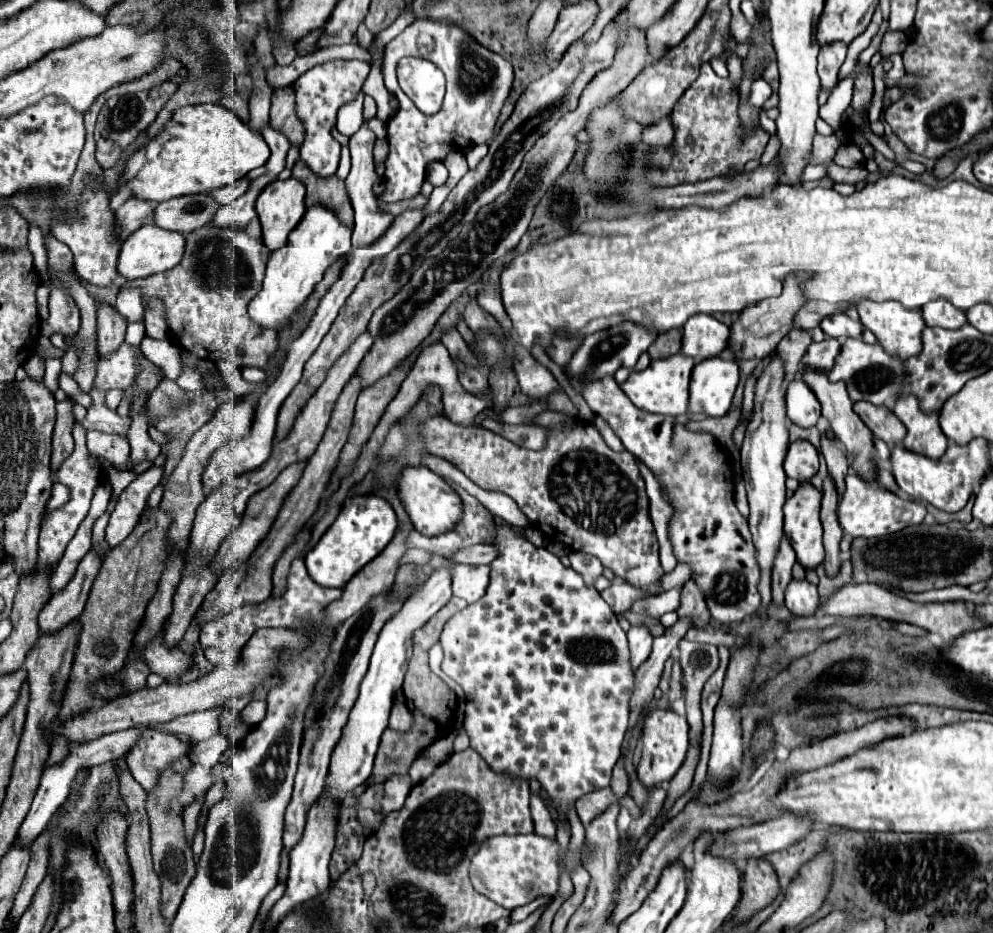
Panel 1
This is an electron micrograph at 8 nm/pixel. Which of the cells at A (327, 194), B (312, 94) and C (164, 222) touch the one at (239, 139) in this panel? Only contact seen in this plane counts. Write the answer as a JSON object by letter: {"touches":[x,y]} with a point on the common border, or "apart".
{"A":"apart","B":"apart","C":{"touches":[182,195]}}

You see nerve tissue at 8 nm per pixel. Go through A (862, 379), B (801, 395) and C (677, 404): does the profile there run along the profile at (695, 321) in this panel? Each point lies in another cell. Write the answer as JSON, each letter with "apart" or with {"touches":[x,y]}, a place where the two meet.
{"A":"apart","B":"apart","C":{"touches":[689,355]}}

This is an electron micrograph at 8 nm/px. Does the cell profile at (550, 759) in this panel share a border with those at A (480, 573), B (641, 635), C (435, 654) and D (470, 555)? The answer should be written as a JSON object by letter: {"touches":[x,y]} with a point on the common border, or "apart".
{"A":{"touches":[486,587]},"B":{"touches":[629,653]},"C":{"touches":[442,660]},"D":{"touches":[496,554]}}

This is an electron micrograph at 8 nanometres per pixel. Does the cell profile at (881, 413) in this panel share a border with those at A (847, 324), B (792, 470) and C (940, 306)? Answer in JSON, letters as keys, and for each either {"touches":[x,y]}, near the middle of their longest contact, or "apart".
{"A":"apart","B":"apart","C":"apart"}

